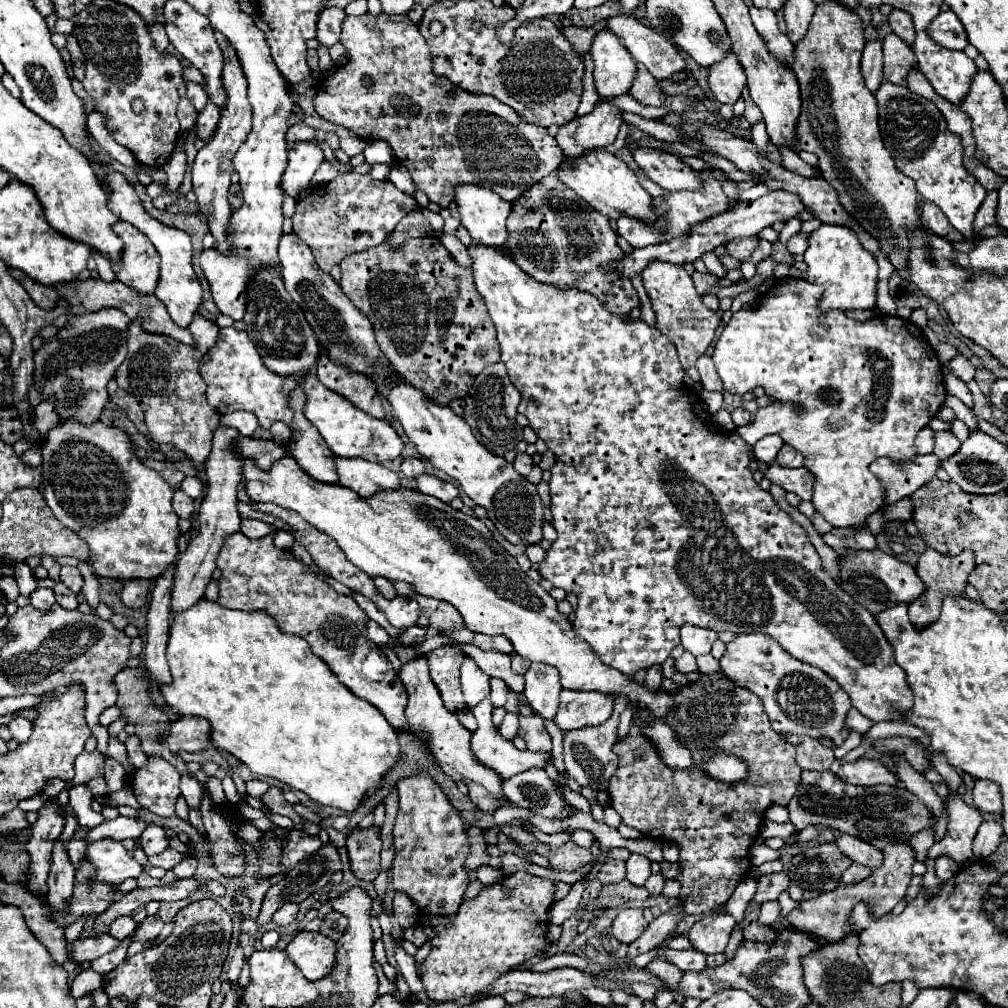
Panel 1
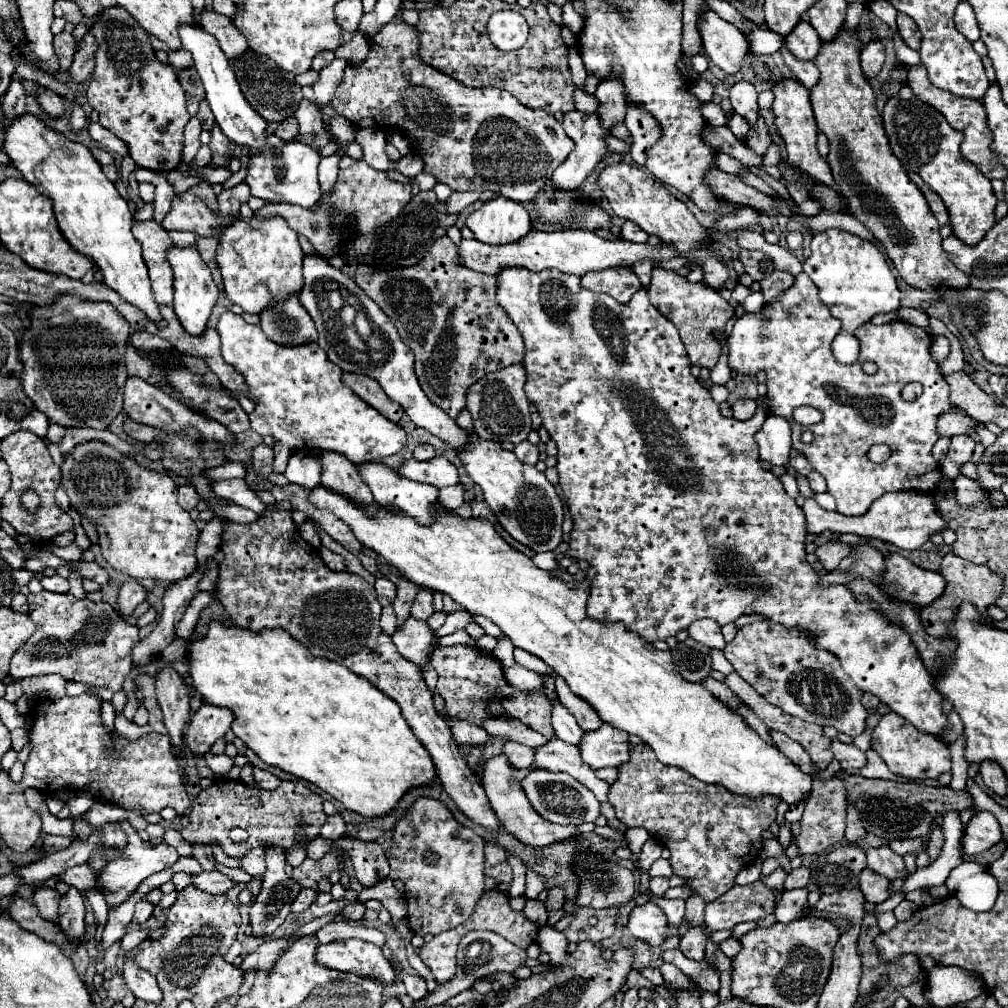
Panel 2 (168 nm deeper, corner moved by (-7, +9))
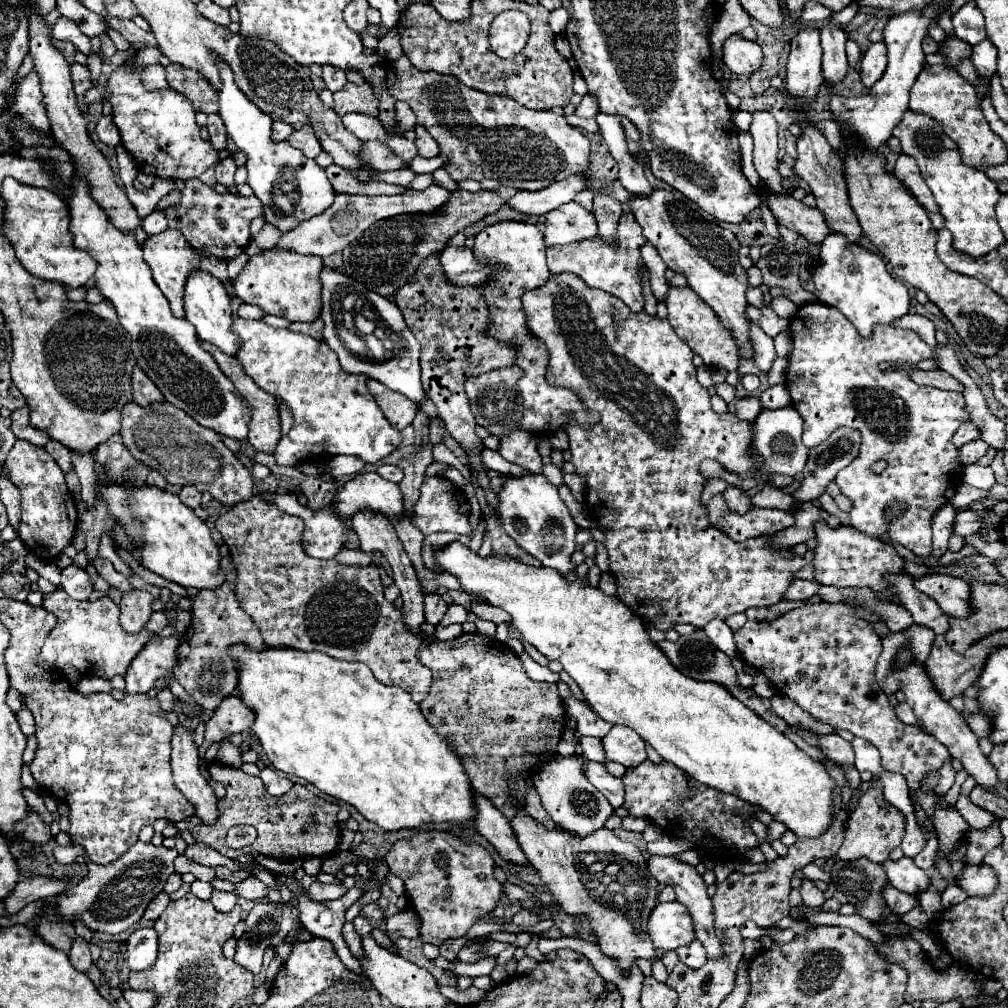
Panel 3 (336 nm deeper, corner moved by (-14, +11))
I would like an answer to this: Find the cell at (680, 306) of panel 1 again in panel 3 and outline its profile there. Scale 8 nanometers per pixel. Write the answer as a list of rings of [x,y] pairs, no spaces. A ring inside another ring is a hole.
[[[690,286],[670,288],[668,298],[666,298],[666,306],[670,312],[668,322],[674,328],[674,332],[678,334],[678,338],[682,338],[692,348],[694,354],[702,356],[706,366],[726,368],[728,372],[734,372],[738,368],[738,352],[734,348],[734,340],[730,340],[730,334],[718,324],[714,310],[706,302],[702,302]]]

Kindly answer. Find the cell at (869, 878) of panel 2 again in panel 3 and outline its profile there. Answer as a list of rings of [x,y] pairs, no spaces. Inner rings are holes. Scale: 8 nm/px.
[[[888,884],[884,888],[884,900],[888,902],[888,908],[902,916],[906,912],[910,912],[914,906],[918,906],[918,896],[912,896],[912,894],[906,894],[906,892],[898,892],[892,884]]]

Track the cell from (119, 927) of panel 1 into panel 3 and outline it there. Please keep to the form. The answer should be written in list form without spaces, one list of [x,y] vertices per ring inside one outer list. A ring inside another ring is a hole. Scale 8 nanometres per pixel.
[[[160,892],[160,894],[150,902],[150,906],[146,908],[144,918],[146,918],[146,920],[156,920],[156,918],[166,910],[168,904],[170,904],[170,896],[168,896],[166,892]]]

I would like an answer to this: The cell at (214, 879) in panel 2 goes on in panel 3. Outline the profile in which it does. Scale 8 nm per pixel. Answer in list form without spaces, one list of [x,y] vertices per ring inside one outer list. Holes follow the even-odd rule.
[[[248,876],[244,882],[238,884],[236,890],[242,898],[250,898],[250,900],[264,900],[268,896],[266,884],[260,882],[256,876]]]

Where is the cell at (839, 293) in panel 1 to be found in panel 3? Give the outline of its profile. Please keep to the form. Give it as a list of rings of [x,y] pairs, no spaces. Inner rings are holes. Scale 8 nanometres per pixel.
[[[830,234],[822,242],[820,262],[812,280],[816,284],[816,298],[838,308],[864,338],[872,334],[876,324],[892,324],[896,318],[908,314],[910,308],[908,288],[890,276],[884,260],[860,244],[848,244],[846,236],[842,234]]]

